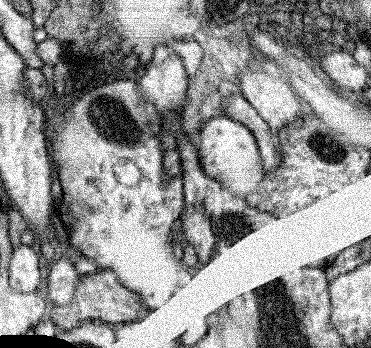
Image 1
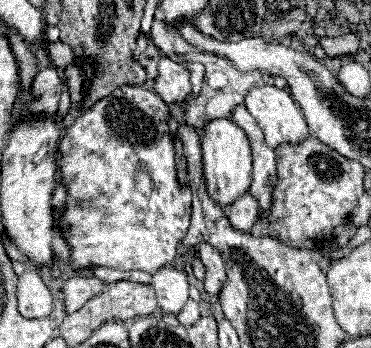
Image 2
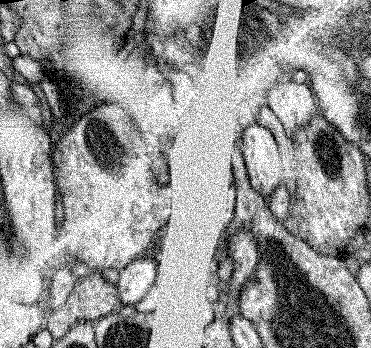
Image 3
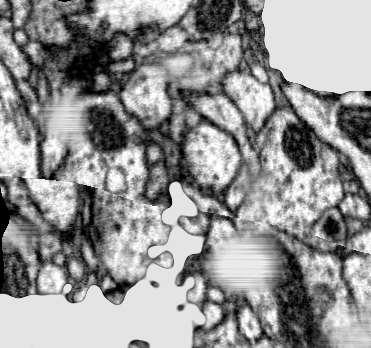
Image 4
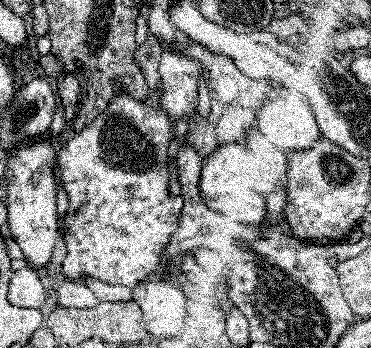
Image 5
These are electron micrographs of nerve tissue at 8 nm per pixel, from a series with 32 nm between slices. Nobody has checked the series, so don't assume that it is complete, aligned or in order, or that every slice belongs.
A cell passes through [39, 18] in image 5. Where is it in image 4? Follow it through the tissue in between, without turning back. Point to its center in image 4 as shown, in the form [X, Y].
[21, 7]

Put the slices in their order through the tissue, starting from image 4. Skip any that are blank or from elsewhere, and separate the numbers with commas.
4, 1, 3, 2, 5

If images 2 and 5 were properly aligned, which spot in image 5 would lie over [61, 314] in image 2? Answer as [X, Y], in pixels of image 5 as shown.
[50, 308]

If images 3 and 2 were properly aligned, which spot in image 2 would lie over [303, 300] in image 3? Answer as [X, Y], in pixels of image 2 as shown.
[270, 300]

